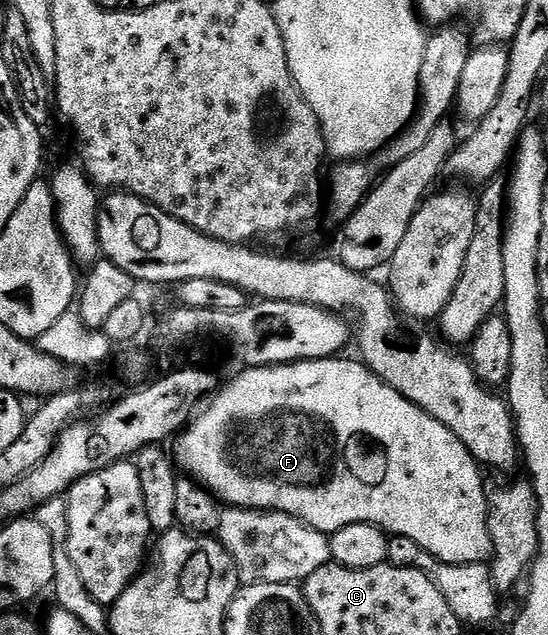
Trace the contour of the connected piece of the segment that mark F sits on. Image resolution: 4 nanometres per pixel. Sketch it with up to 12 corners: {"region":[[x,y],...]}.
{"region":[[344,357],[241,369],[174,461],[238,510],[492,556],[482,470]]}

